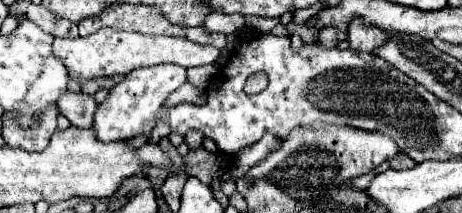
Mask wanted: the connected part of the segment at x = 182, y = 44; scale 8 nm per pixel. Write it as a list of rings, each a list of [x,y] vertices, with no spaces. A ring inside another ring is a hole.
[[[101,28],[85,38],[55,38],[53,40],[53,54],[63,60],[63,64],[69,70],[71,80],[77,84],[83,84],[87,80],[99,78],[99,76],[115,76],[115,74],[127,74],[135,68],[143,66],[155,66],[155,64],[179,64],[183,68],[191,66],[205,66],[215,64],[221,56],[219,48],[213,46],[201,46],[195,42],[189,42],[185,38],[173,38],[173,36],[147,36],[147,34],[135,34],[135,32],[121,32],[113,28]]]

